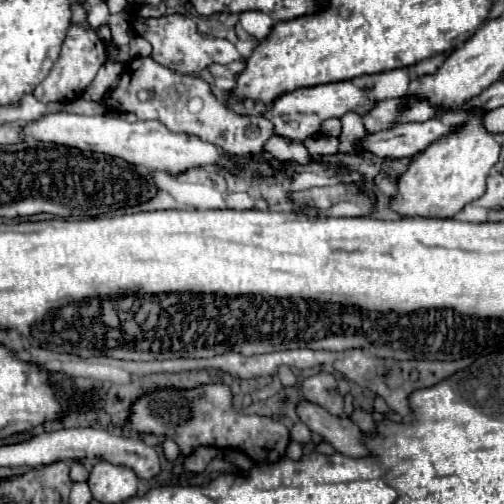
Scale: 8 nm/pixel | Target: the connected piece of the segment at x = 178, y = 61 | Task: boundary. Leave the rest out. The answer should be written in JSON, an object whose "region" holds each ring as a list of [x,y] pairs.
{"region":[[[165,15],[165,17],[157,17],[157,19],[141,19],[141,17],[133,17],[133,29],[137,35],[145,37],[151,45],[153,45],[153,53],[151,57],[173,69],[179,73],[199,73],[205,67],[209,67],[211,63],[219,63],[219,65],[229,65],[233,61],[243,61],[241,53],[235,49],[235,45],[227,39],[211,39],[211,37],[203,37],[197,33],[197,25],[191,17],[185,15]]]}

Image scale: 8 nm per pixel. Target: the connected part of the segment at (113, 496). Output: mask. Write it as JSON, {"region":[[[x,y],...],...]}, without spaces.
{"region":[[[99,461],[87,485],[93,493],[93,499],[99,503],[121,503],[137,493],[137,475],[129,467],[117,467],[107,461]]]}

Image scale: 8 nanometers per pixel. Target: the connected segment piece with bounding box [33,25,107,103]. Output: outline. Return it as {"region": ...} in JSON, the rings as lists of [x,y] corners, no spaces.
{"region":[[[71,25],[69,33],[67,33],[67,39],[63,41],[59,59],[55,61],[55,65],[49,71],[49,75],[45,77],[45,81],[39,83],[39,87],[35,87],[33,95],[41,103],[51,103],[51,101],[67,103],[67,101],[73,101],[73,99],[81,97],[81,93],[95,79],[97,71],[101,69],[101,65],[105,61],[107,61],[105,41],[101,41],[99,35],[93,29],[89,29],[89,27],[75,27],[75,25]]]}

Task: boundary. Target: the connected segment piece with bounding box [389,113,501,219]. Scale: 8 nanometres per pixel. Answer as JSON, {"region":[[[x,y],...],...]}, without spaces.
{"region":[[[469,113],[469,119],[457,133],[431,143],[423,153],[413,157],[409,169],[397,181],[397,193],[391,197],[389,207],[401,211],[403,217],[455,217],[465,205],[485,193],[485,183],[499,159],[499,151],[495,135],[487,133],[481,123],[481,113]]]}

